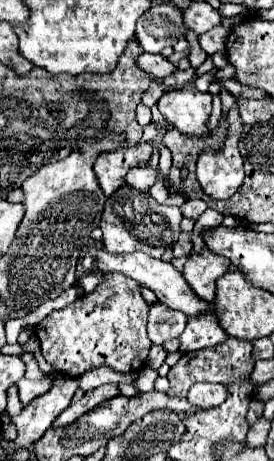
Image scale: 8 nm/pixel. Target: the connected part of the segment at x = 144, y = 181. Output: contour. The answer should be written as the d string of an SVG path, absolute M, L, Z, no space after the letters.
M158 148L150 156L150 168L132 168L126 176L128 186L136 186L140 192L148 192L150 186L156 182L156 168L158 168Z

